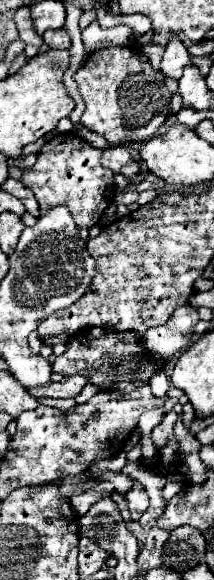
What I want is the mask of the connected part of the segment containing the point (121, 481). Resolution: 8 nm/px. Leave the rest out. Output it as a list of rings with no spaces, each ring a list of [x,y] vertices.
[[[105,472],[105,474],[103,474],[101,478],[97,478],[97,480],[109,480],[109,482],[115,486],[115,490],[121,492],[121,494],[125,494],[127,488],[131,488],[131,484],[133,484],[133,480],[131,480],[129,476],[125,476],[123,472]]]

